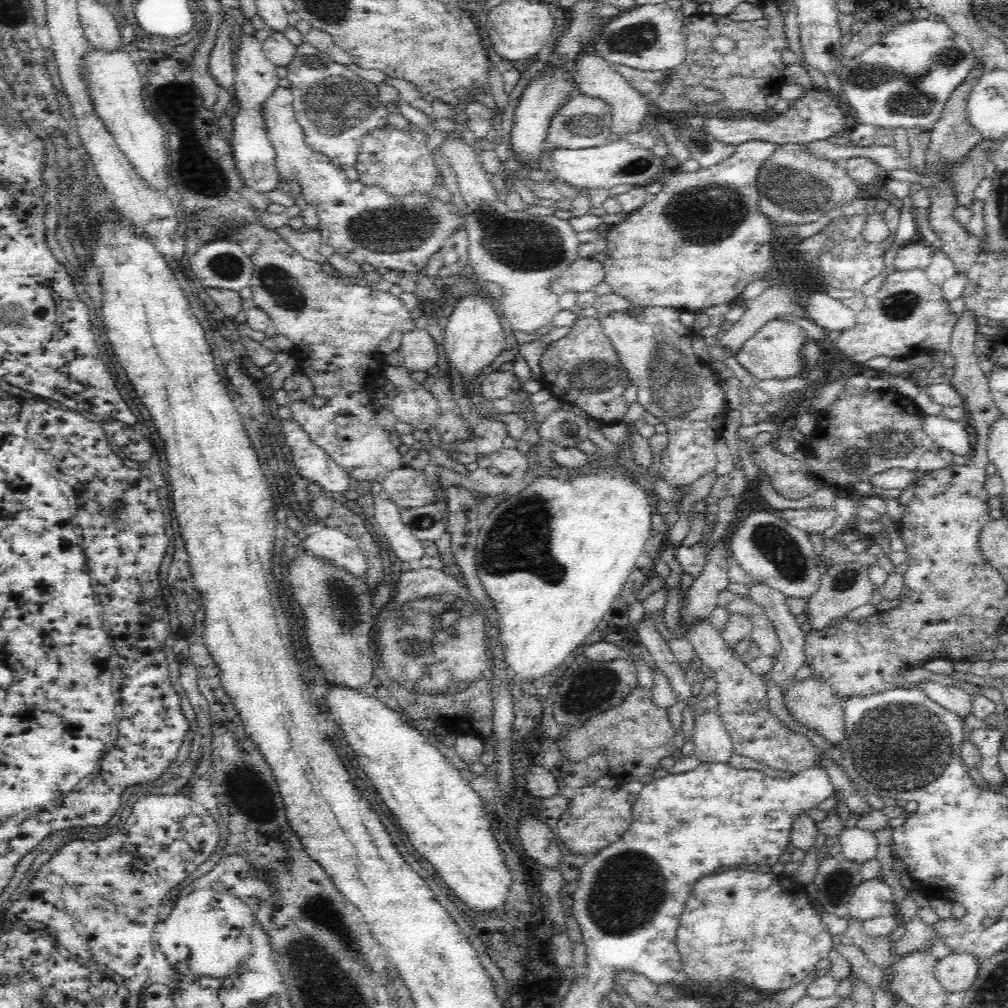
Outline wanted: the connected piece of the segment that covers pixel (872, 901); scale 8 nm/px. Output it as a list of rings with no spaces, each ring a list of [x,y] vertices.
[[[877,877],[864,881],[850,897],[847,917],[864,922],[878,916],[896,915],[893,900],[894,890],[884,880]]]

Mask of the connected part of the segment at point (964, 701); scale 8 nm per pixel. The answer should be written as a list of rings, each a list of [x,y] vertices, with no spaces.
[[[924,678],[918,685],[918,690],[934,703],[948,709],[956,715],[965,716],[972,711],[972,696],[955,686],[944,686],[930,678]]]

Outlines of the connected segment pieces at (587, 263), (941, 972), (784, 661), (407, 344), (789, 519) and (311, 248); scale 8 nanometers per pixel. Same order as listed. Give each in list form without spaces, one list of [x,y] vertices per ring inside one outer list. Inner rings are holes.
[[[579,258],[562,272],[558,281],[566,291],[584,294],[604,282],[605,272],[601,262],[593,258]]]
[[[952,951],[935,964],[935,977],[948,994],[956,994],[970,988],[979,971],[974,955],[966,951]]]
[[[750,579],[748,584],[745,584],[746,591],[750,595],[750,599],[758,603],[759,606],[765,611],[768,619],[772,622],[774,629],[776,630],[781,647],[778,652],[779,659],[775,667],[768,673],[768,677],[772,679],[778,686],[781,687],[782,693],[786,690],[790,677],[795,674],[796,670],[806,664],[806,635],[800,629],[799,623],[796,621],[795,615],[792,614],[788,607],[787,600],[778,590],[771,588],[763,583],[754,582]]]
[[[414,330],[410,334],[404,334],[400,349],[403,366],[410,373],[427,372],[430,368],[436,367],[439,348],[428,334],[428,331]]]
[[[788,509],[780,511],[780,518],[794,528],[805,532],[808,536],[824,534],[833,524],[836,517],[834,512],[810,511],[810,509]]]
[[[287,224],[276,229],[278,234],[292,247],[299,252],[304,258],[323,265],[328,264],[328,258],[320,253],[322,246],[322,237],[318,230],[310,230],[302,233]]]

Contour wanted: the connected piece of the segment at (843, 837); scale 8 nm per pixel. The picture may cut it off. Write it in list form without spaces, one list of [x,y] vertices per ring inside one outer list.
[[[854,825],[841,829],[837,837],[840,841],[841,855],[860,864],[875,858],[878,842],[872,831]]]

